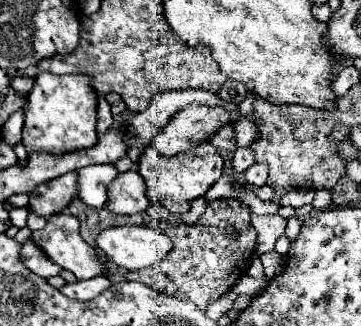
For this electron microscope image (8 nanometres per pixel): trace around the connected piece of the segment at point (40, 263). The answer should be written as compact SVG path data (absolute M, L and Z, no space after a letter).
M30 239L20 249L20 261L24 267L28 267L32 273L40 277L54 277L60 273L60 267L50 263L50 259L46 259L46 255L42 255L42 251L38 251L34 243L30 243Z

